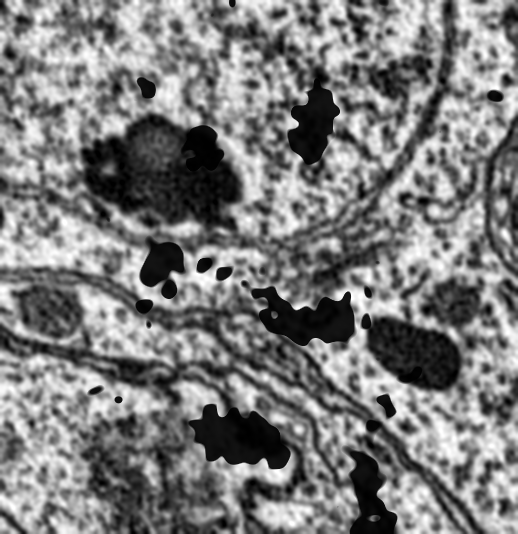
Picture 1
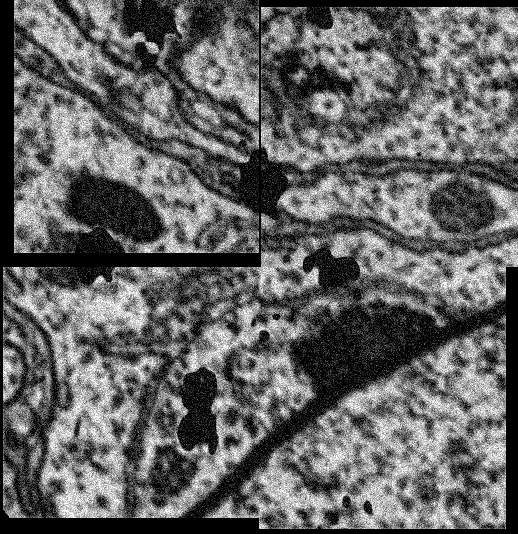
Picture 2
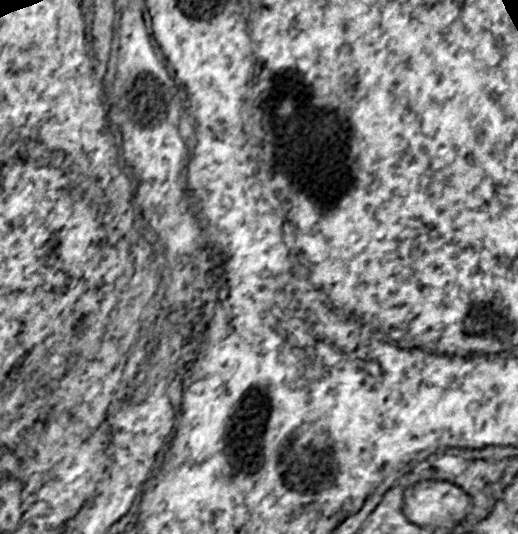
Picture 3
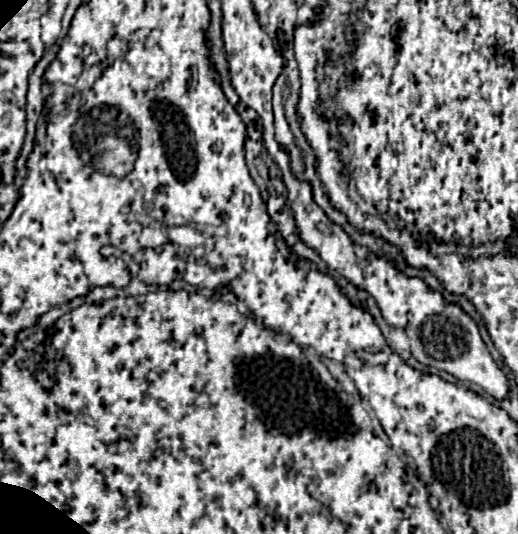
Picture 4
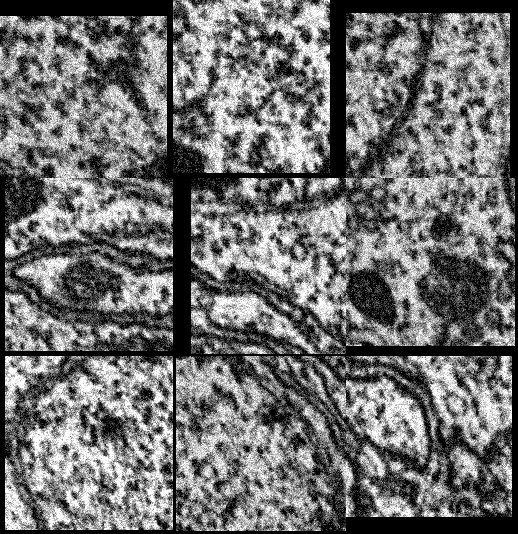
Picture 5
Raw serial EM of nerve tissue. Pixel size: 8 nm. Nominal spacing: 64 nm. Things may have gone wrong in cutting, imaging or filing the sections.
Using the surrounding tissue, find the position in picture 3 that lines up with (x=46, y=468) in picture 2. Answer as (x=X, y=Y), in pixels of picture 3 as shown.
(x=512, y=437)

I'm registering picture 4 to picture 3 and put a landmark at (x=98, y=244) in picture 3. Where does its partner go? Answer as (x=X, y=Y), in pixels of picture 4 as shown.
(x=403, y=191)

